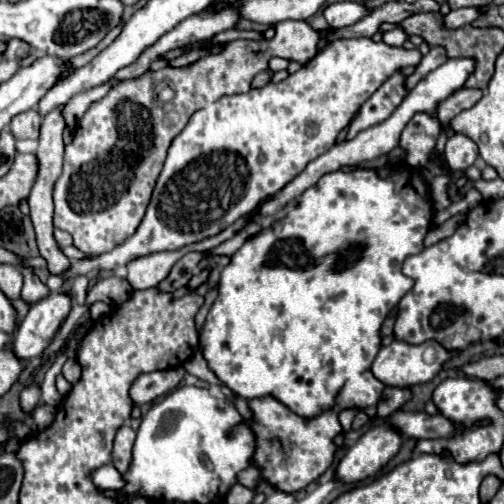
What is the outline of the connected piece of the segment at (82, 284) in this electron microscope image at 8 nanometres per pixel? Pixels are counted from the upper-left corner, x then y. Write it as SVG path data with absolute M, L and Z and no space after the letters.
M77 276L74 280L74 285L72 288L72 295L74 302L83 305L86 301L86 296L88 292L89 279L87 276Z

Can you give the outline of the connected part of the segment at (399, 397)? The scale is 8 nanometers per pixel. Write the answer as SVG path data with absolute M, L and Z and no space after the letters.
M386 388L384 392L384 400L376 406L376 418L386 418L390 416L394 410L402 408L406 404L406 400L410 400L410 390L408 388Z

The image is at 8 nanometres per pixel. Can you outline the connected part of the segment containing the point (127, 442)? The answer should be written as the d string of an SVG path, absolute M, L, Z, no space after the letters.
M128 424L118 428L114 438L114 448L112 448L112 464L118 468L118 472L124 472L124 468L128 468L128 460L132 460L134 438L136 432Z

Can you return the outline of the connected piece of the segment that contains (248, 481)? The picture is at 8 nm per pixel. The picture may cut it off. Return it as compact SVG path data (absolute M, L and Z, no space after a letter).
M249 467L240 472L240 474L237 476L238 482L249 489L255 488L259 483L260 478L260 470L256 467Z

